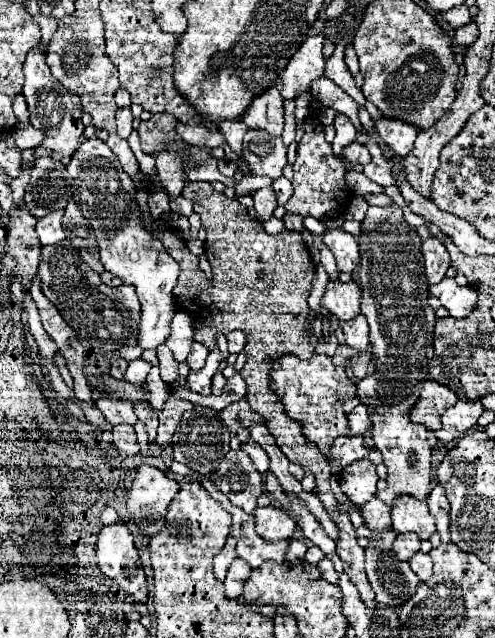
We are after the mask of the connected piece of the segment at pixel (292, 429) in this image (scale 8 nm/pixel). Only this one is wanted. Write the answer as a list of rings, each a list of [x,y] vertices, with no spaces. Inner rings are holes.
[[[186,184],[182,194],[188,200],[194,200],[194,212],[200,214],[202,226],[208,232],[204,250],[212,266],[212,282],[198,268],[198,258],[188,250],[184,238],[178,236],[178,230],[170,228],[166,232],[156,232],[156,238],[164,242],[166,252],[180,264],[180,278],[174,288],[176,306],[178,310],[190,312],[194,320],[198,318],[202,322],[196,328],[194,338],[208,350],[216,348],[218,334],[228,334],[232,330],[242,330],[246,334],[246,364],[242,368],[242,376],[248,388],[246,400],[250,402],[252,410],[256,410],[264,418],[270,434],[276,438],[276,444],[280,446],[284,456],[290,462],[300,464],[306,472],[314,476],[314,494],[320,498],[324,508],[330,512],[330,518],[340,528],[340,538],[336,540],[336,554],[344,562],[344,572],[360,590],[360,596],[366,602],[366,606],[374,608],[374,592],[364,574],[364,548],[358,546],[354,526],[350,524],[348,514],[340,510],[338,500],[334,498],[334,492],[330,488],[332,474],[328,460],[316,446],[308,444],[308,440],[302,436],[300,424],[284,414],[282,402],[268,388],[268,370],[272,370],[274,356],[280,358],[280,354],[286,352],[296,354],[298,358],[314,356],[312,344],[308,342],[304,330],[306,316],[310,312],[308,296],[312,290],[312,278],[316,270],[308,246],[302,240],[300,232],[282,230],[280,234],[270,236],[264,230],[262,222],[252,220],[248,216],[248,210],[236,198],[228,198],[222,192],[216,192],[210,184]]]

